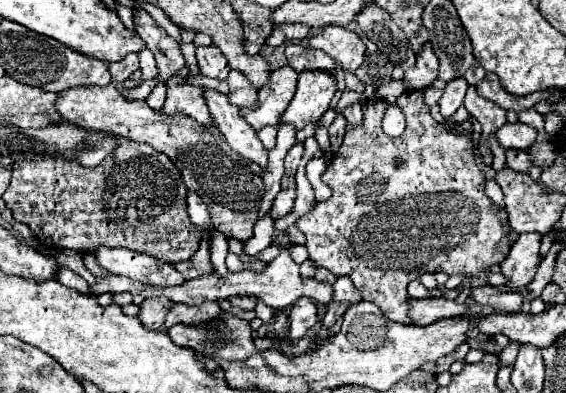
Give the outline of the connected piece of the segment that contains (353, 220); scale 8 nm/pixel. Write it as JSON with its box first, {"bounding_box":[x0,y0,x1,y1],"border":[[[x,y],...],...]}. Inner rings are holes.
{"bounding_box":[298,92,510,324],"border":[[[404,92],[400,98],[398,98],[398,106],[402,108],[404,116],[406,116],[406,130],[400,138],[392,138],[392,136],[386,136],[382,132],[382,116],[386,112],[386,104],[380,102],[380,100],[368,100],[364,104],[364,122],[358,124],[358,126],[352,126],[352,124],[346,124],[346,134],[344,134],[344,144],[340,146],[340,152],[338,156],[334,156],[326,168],[326,172],[322,174],[322,180],[332,188],[332,196],[326,200],[326,202],[316,202],[314,208],[310,212],[306,212],[298,222],[298,230],[306,236],[306,248],[310,250],[310,260],[316,264],[316,266],[322,266],[326,270],[330,270],[334,276],[348,276],[354,286],[362,292],[364,300],[368,302],[374,302],[388,320],[394,320],[398,324],[414,324],[412,318],[408,316],[408,294],[406,294],[406,286],[412,282],[412,280],[418,280],[424,272],[430,272],[430,274],[436,274],[436,272],[446,272],[448,276],[452,274],[470,274],[470,276],[478,276],[482,272],[486,272],[492,264],[500,264],[508,250],[510,250],[510,240],[508,240],[508,234],[510,234],[510,228],[508,228],[508,214],[506,210],[500,210],[498,206],[492,204],[492,200],[486,196],[484,192],[484,172],[476,166],[474,162],[474,152],[472,152],[472,140],[466,138],[466,136],[460,136],[456,130],[446,130],[444,124],[436,122],[432,116],[430,116],[430,108],[426,106],[424,102],[424,94],[422,92]],[[394,158],[402,158],[402,166],[394,166]]]}

